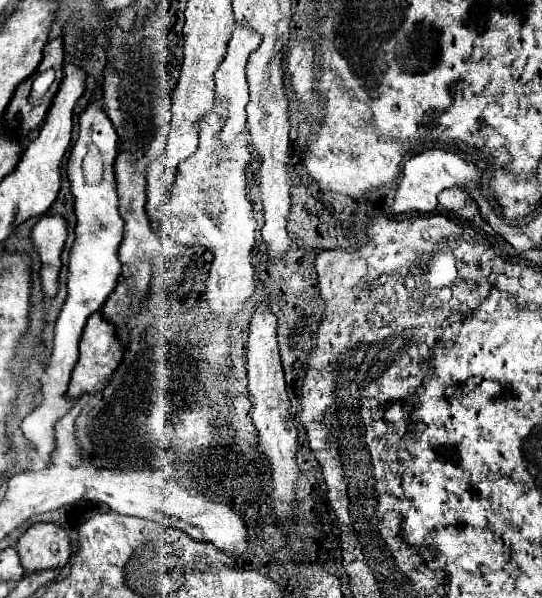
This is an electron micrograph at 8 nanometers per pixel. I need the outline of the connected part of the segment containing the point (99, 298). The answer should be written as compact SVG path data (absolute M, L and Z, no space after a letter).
M95 91L95 95L89 99L89 105L79 115L79 139L73 145L69 163L67 163L71 193L75 197L75 217L77 217L75 243L69 251L67 299L55 323L55 347L51 353L51 361L41 379L43 403L21 421L21 431L25 439L35 445L37 453L45 459L47 465L49 465L49 455L55 447L53 425L73 405L73 399L67 399L63 395L69 383L71 369L77 363L77 355L79 355L77 345L81 339L81 331L85 327L87 317L97 313L103 307L105 299L113 293L117 279L121 275L121 261L117 257L117 249L123 239L125 221L119 213L117 183L113 175L115 157L117 157L117 133L101 107L101 93Z

